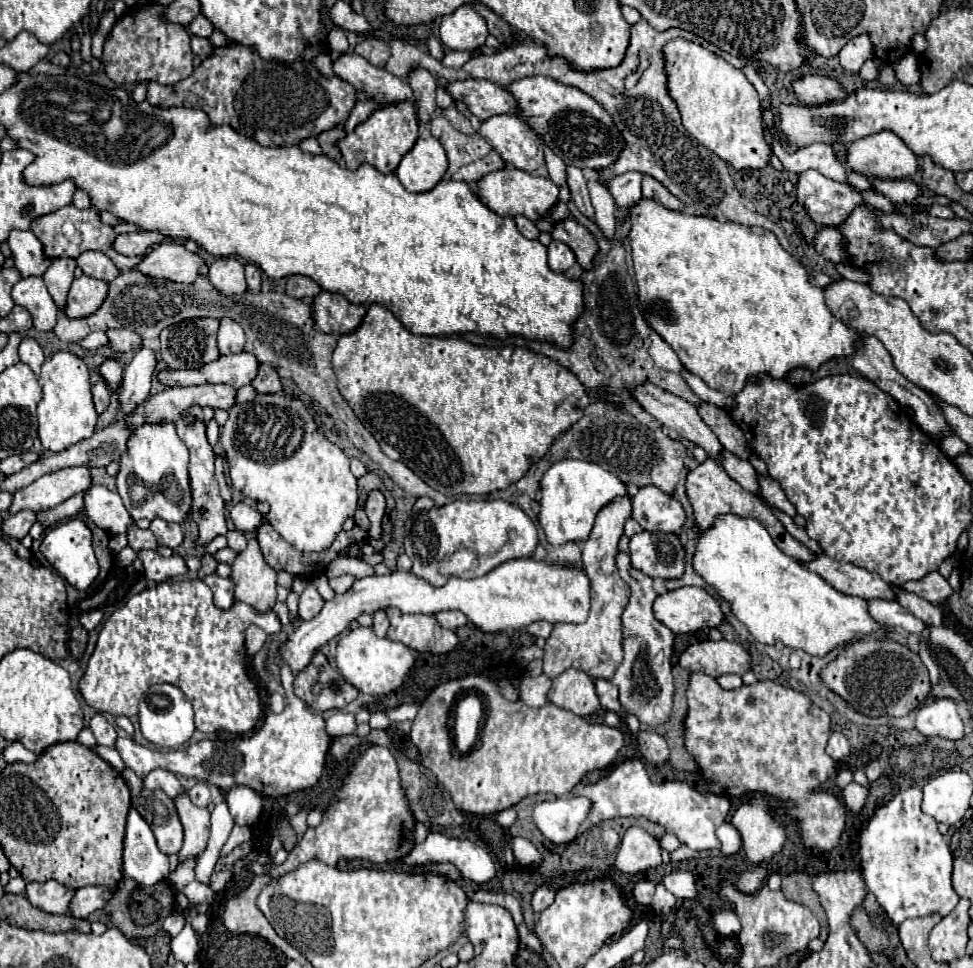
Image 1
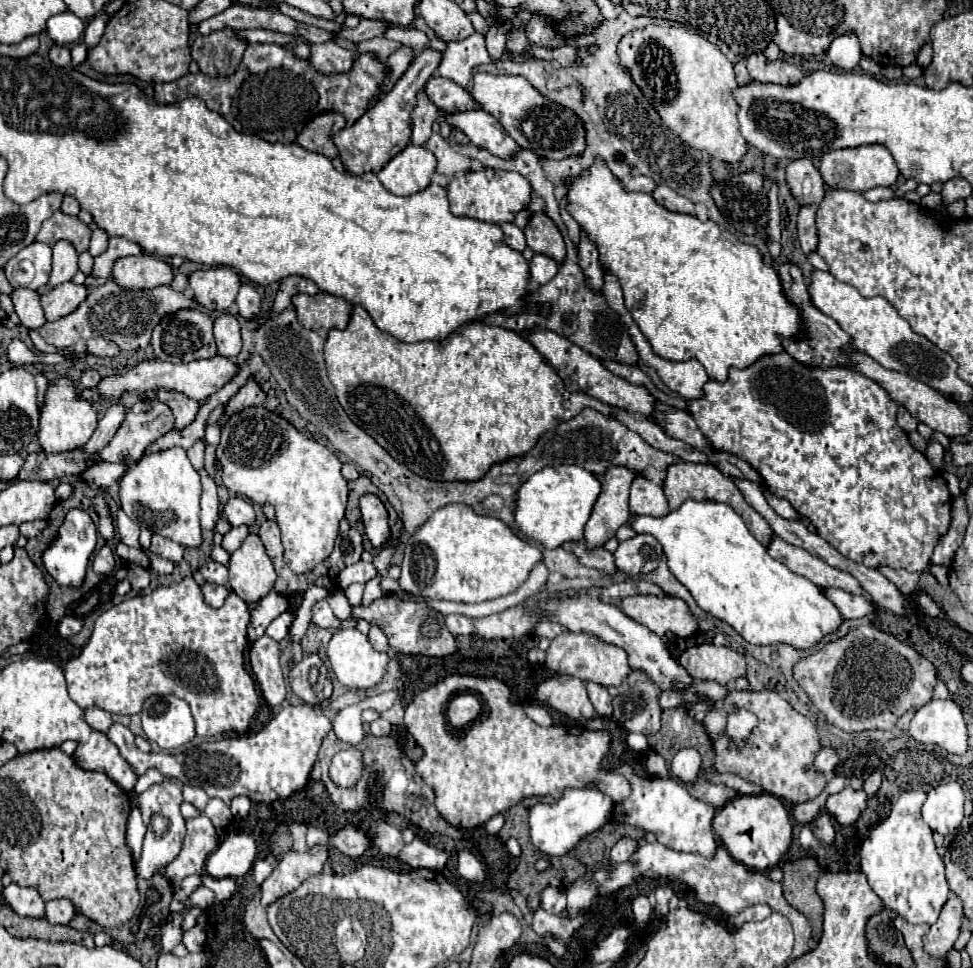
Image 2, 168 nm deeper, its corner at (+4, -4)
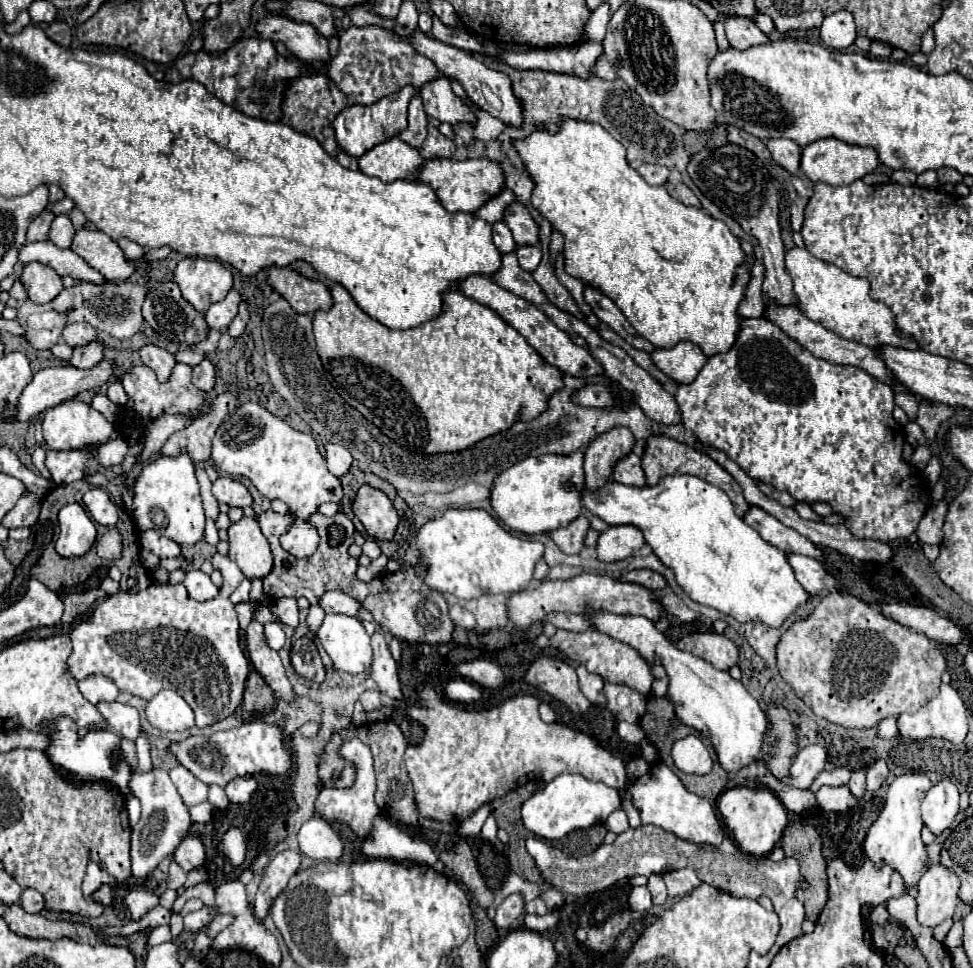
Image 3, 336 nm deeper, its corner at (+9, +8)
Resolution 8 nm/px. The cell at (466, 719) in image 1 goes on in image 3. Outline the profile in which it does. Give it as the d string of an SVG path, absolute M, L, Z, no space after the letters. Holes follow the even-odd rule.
M453 678L445 686L445 696L453 702L477 702L477 700L481 700L483 692L475 682L467 682L463 678Z

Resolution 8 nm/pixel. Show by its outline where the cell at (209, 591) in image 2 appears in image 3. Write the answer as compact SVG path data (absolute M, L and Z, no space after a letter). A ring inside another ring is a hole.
M189 570L183 580L183 586L185 586L189 598L193 598L197 602L213 600L219 592L217 586L211 582L211 578L207 574L203 574L201 570Z

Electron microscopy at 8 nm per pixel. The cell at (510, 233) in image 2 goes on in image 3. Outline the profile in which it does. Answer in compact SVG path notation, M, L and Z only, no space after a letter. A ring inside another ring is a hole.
M503 222L493 224L493 242L495 242L495 246L497 246L497 250L501 254L509 254L509 252L513 252L517 248L517 244L515 244L515 240L511 236L511 230Z

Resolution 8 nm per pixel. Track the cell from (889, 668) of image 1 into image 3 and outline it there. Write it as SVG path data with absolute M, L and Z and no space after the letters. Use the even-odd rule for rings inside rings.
M829 594L825 596L817 606L815 610L803 618L803 620L795 620L793 626L781 636L779 644L777 644L777 668L779 668L779 674L781 678L791 686L791 690L819 716L819 718L825 718L833 724L839 724L843 728L873 728L877 726L883 718L897 718L899 714L903 712L917 712L925 702L929 702L929 698L935 698L937 696L937 690L941 686L941 674L945 672L947 668L947 662L945 662L945 656L941 654L941 648L937 646L937 642L925 638L925 634L917 634L913 632L911 628L899 624L899 622L893 622L889 618L885 618L881 614L881 610L873 604L867 604L851 594Z

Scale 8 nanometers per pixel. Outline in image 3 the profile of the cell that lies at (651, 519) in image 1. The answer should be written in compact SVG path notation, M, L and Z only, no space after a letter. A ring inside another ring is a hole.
M629 452L613 466L613 480L627 486L645 486L645 472L641 468L641 458L635 452Z

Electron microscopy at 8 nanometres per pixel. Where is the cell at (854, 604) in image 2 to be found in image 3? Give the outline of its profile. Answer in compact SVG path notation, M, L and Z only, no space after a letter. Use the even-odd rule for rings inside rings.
M787 554L787 562L793 568L797 582L809 594L819 594L823 590L825 568L823 568L823 564L819 560L803 556L803 554Z

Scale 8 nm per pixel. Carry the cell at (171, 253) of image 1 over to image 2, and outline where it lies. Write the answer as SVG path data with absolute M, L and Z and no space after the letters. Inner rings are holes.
M152 254L126 256L116 260L112 278L122 288L156 288L174 280L174 268Z

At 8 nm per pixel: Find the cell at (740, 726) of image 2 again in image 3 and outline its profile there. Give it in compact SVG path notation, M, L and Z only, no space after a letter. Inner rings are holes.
M595 612L589 620L599 632L609 634L631 648L635 648L649 664L661 662L669 676L669 700L675 704L675 712L683 724L693 726L705 738L711 740L719 764L725 772L739 772L753 764L761 754L761 744L767 736L767 718L761 712L757 700L743 688L739 680L733 680L729 672L713 668L709 662L675 648L651 620L641 616L617 616L609 612Z

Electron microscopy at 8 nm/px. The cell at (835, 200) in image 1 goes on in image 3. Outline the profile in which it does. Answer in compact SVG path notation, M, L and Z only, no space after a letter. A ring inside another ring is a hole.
M769 138L767 140L767 148L771 152L771 158L783 166L787 172L797 174L799 172L799 164L801 164L801 148L787 138Z

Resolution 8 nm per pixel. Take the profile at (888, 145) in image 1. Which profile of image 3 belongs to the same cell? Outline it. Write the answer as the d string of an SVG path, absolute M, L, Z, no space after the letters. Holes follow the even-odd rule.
M823 138L823 140L811 142L801 152L801 172L813 182L827 182L831 186L851 184L851 182L863 178L865 174L873 172L877 168L877 164L879 164L879 160L877 160L877 152L873 148L851 146L837 138Z

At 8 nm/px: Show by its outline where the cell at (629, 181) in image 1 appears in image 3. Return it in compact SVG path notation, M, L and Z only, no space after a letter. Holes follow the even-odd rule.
M643 164L637 168L637 172L649 182L649 184L655 184L655 186L663 186L669 178L669 168L665 166L657 166L657 164Z

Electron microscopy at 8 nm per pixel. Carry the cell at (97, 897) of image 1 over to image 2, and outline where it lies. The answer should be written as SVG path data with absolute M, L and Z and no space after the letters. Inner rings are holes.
M50 900L46 902L46 920L52 924L70 924L70 920L76 916L76 908L70 900Z

